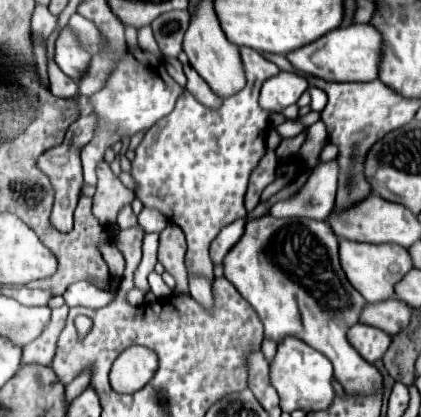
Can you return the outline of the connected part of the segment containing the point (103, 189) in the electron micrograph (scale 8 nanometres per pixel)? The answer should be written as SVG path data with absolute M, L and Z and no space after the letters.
M105 160L98 165L97 177L92 212L102 224L116 224L118 210L132 204L134 192L122 186L122 182L116 178Z

